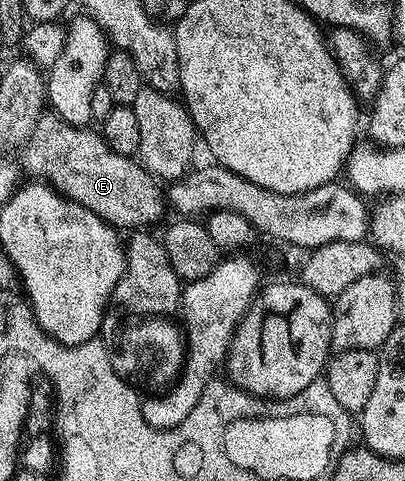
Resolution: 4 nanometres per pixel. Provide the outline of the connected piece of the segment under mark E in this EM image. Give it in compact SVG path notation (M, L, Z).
M51 112L37 119L18 157L20 169L32 177L29 179L47 184L69 202L77 202L103 222L115 226L117 231L140 232L152 228L148 226L154 225L166 211L166 194L161 183L136 158L114 152L103 133L95 134L88 126L63 122Z

